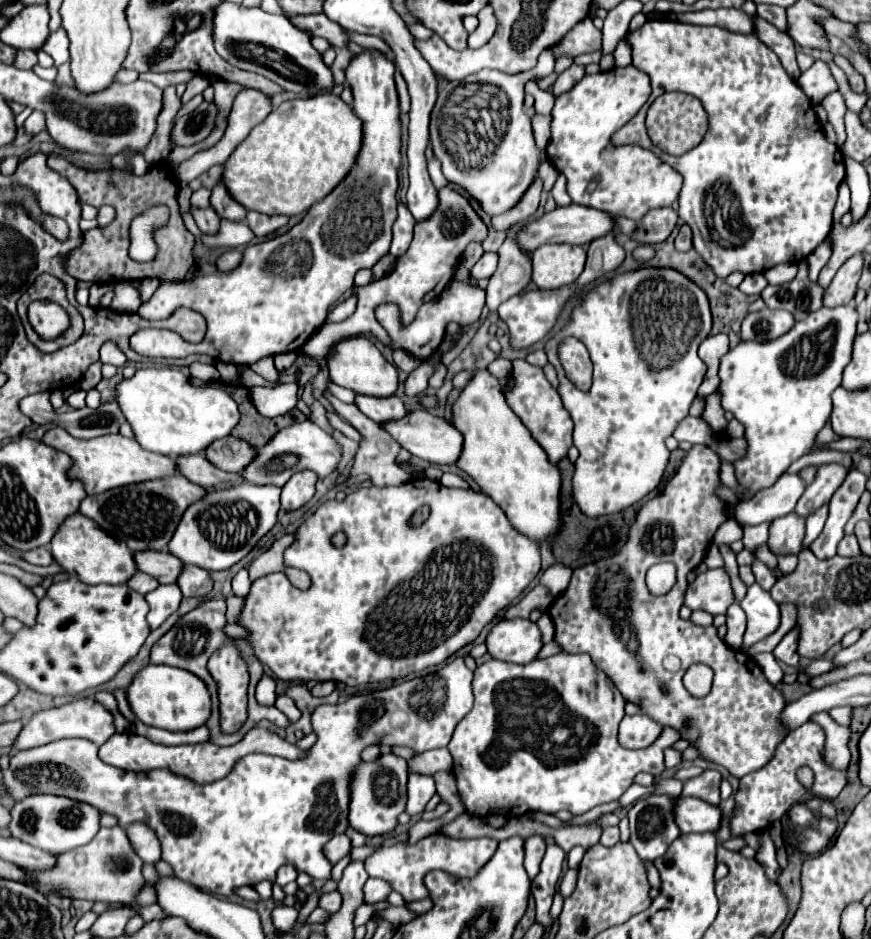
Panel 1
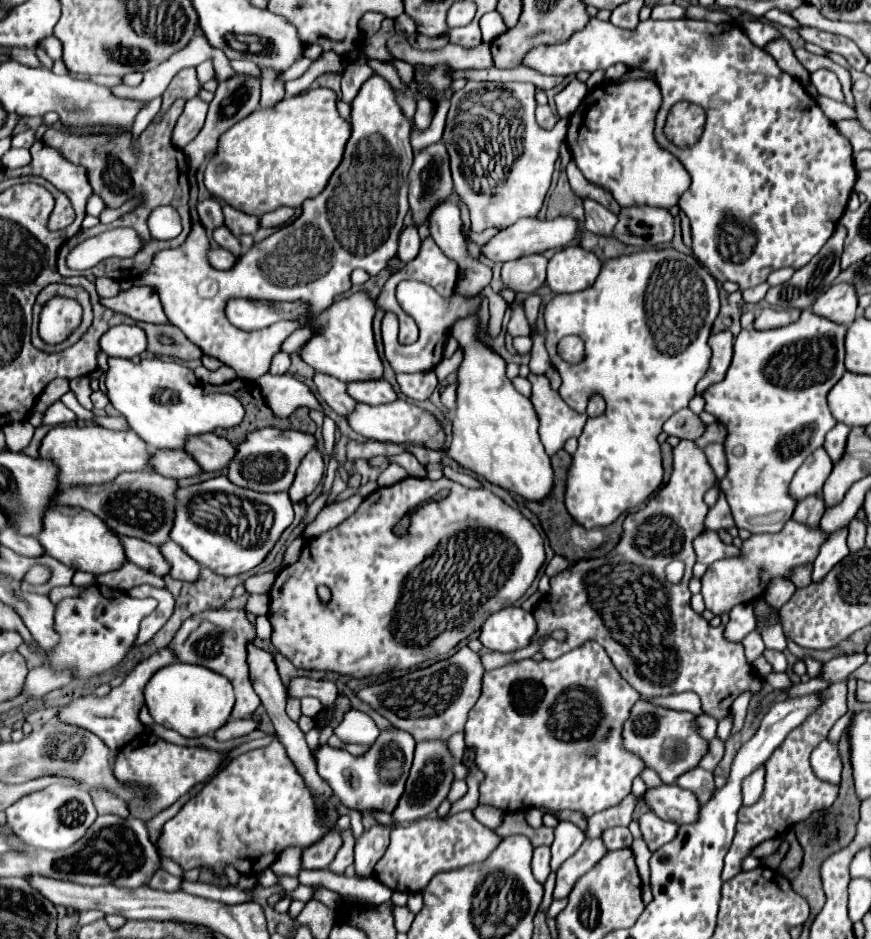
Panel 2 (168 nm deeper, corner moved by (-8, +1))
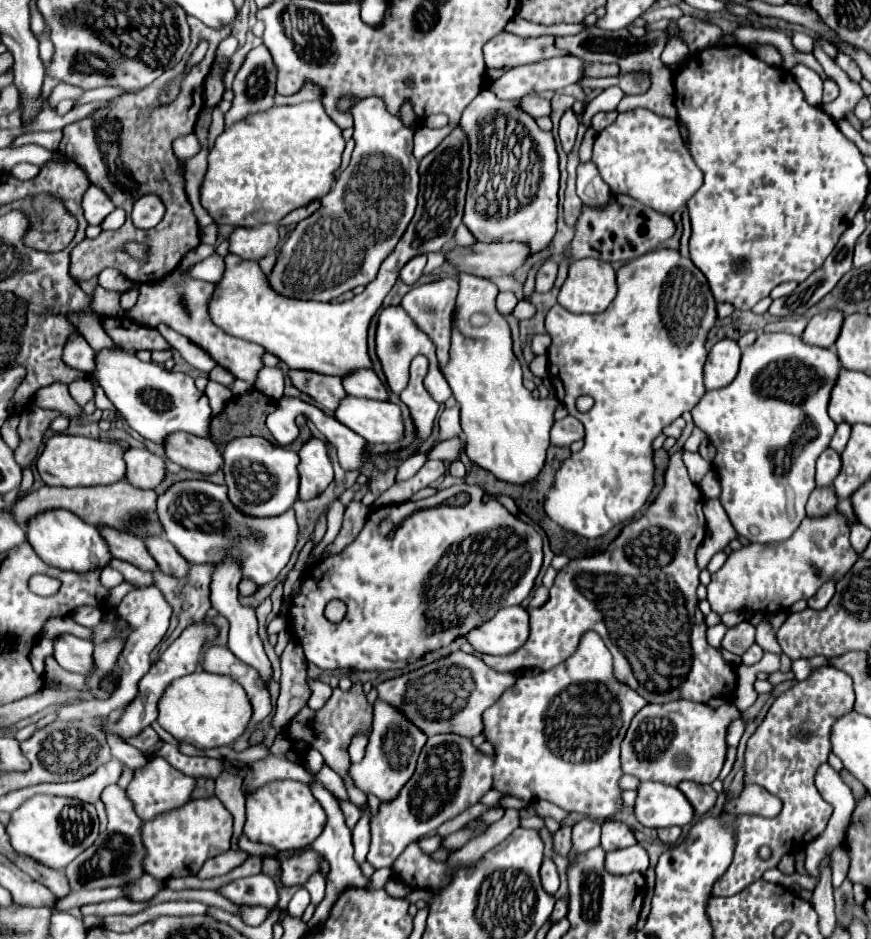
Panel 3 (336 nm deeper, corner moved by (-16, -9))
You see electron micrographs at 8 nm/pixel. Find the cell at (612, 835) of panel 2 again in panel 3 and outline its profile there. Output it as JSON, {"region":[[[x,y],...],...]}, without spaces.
{"region":[[[606,820],[602,824],[602,844],[600,846],[606,852],[628,848],[628,846],[634,846],[634,844],[636,844],[636,838],[634,838],[634,834],[630,832],[630,828],[624,822]]]}

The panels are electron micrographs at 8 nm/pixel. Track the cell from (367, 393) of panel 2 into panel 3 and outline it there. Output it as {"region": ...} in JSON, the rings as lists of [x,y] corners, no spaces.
{"region":[[[358,370],[356,374],[352,374],[352,378],[344,378],[342,382],[344,382],[344,390],[350,396],[388,402],[388,390],[380,382],[374,370]]]}

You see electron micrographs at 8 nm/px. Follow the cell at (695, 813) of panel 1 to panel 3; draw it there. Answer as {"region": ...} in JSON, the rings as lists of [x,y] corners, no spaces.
{"region":[[[642,782],[636,798],[636,818],[650,828],[688,826],[694,820],[694,808],[678,788],[660,782]]]}

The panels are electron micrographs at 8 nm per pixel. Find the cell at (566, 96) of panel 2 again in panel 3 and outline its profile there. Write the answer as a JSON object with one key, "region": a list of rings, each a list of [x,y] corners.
{"region":[[[568,108],[560,120],[560,142],[564,152],[572,150],[574,138],[576,138],[576,130],[578,130],[578,116],[572,108]]]}

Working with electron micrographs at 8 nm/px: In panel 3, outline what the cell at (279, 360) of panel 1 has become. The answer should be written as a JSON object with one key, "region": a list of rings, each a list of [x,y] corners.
{"region":[[[266,368],[266,370],[260,370],[256,388],[268,398],[278,400],[284,396],[284,380],[286,380],[286,374],[280,368]]]}

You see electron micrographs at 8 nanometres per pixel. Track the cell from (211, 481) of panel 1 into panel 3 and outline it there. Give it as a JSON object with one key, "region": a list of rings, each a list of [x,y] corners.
{"region":[[[128,448],[124,454],[128,466],[128,482],[140,488],[156,488],[166,478],[166,462],[164,458],[152,454],[146,448]]]}

